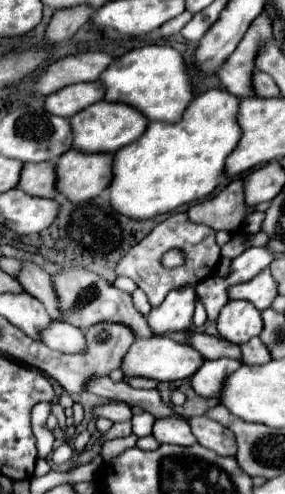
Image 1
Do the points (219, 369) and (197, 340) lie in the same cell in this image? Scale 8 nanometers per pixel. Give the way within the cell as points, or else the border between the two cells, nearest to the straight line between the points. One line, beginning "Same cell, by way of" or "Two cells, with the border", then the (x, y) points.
Two cells, with the border (205, 359), (217, 360), (218, 358), (233, 358), (234, 360), (241, 361)

